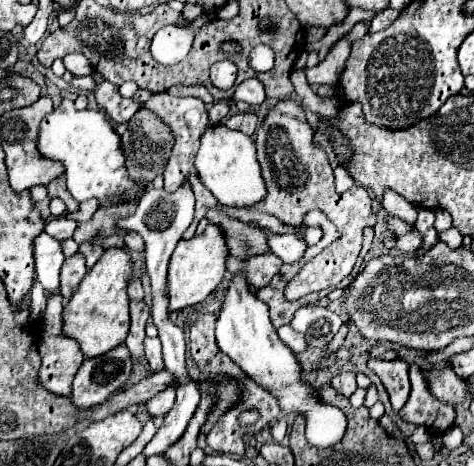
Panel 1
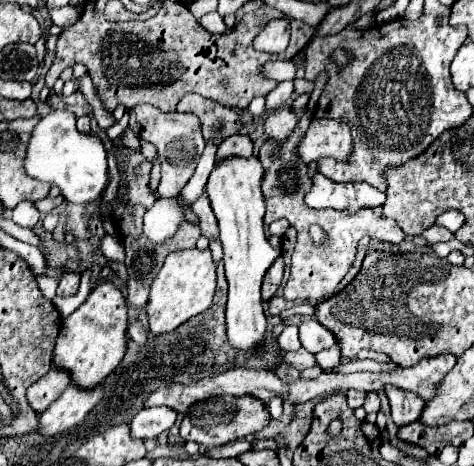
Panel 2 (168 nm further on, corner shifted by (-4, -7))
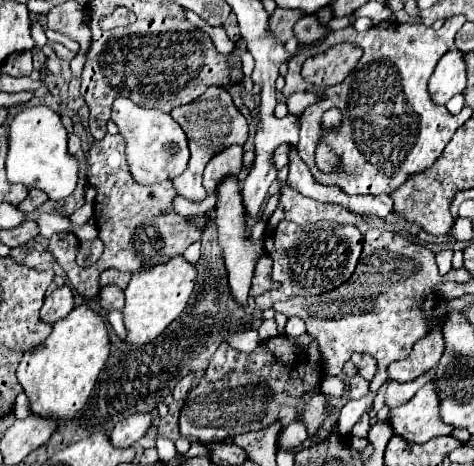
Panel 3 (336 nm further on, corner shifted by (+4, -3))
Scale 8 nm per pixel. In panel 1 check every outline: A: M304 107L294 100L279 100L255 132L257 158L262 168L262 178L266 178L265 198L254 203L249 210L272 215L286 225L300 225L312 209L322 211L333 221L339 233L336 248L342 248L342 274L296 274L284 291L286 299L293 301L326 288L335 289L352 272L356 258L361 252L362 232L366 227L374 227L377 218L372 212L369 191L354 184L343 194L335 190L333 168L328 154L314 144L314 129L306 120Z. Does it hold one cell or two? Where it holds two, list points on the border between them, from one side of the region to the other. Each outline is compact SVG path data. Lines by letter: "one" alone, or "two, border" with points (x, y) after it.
A: one

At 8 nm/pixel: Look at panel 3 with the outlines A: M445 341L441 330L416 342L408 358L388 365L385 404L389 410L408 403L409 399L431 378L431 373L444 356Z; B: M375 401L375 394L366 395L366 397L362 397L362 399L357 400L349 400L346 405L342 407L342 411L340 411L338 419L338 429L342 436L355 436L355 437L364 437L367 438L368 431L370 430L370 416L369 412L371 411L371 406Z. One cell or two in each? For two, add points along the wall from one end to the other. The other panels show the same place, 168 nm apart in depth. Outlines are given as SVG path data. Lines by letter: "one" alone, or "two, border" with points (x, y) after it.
A: two, border (430, 373), (424, 372), (406, 382), (398, 382), (393, 379), (388, 381)
B: two, border (369, 409), (354, 423), (349, 432), (350, 435)

